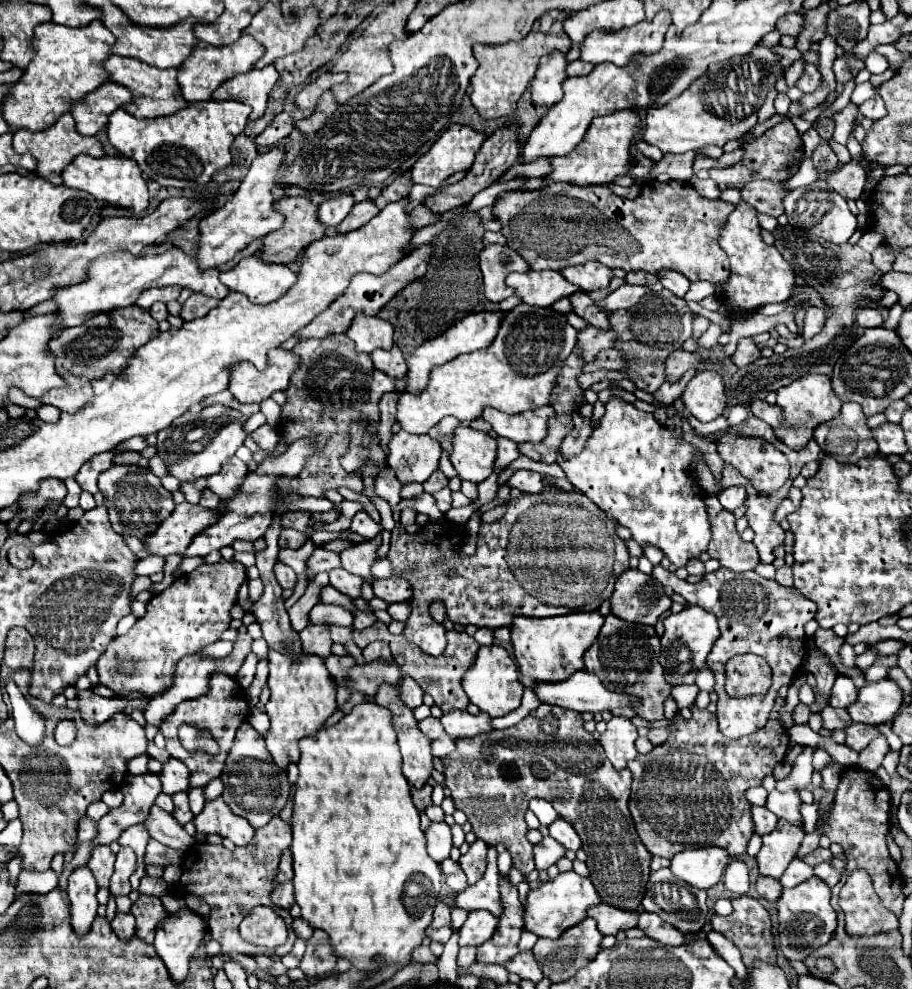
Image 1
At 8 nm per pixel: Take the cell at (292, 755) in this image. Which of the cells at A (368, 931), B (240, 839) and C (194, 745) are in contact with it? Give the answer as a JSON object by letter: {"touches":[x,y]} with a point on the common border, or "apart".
{"A":{"touches":[301,739]},"B":"apart","C":"apart"}

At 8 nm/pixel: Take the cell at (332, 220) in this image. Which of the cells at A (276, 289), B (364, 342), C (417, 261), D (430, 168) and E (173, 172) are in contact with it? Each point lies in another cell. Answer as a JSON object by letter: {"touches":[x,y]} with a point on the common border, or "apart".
{"A":"apart","B":"apart","C":"apart","D":"apart","E":"apart"}

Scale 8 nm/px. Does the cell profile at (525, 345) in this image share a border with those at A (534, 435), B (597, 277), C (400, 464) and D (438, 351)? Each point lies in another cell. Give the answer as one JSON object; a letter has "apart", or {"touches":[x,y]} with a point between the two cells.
{"A":{"touches":[509,413]},"B":"apart","C":{"touches":[413,433]},"D":{"touches":[457,357]}}

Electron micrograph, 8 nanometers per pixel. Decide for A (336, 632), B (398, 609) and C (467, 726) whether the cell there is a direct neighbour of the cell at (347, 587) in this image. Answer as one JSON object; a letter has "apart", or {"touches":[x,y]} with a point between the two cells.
{"A":"apart","B":"apart","C":"apart"}

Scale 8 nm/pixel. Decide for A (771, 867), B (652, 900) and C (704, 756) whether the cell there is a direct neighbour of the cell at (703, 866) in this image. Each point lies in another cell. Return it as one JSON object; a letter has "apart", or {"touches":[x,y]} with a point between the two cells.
{"A":"apart","B":{"touches":[692,885]},"C":{"touches":[703,847]}}

